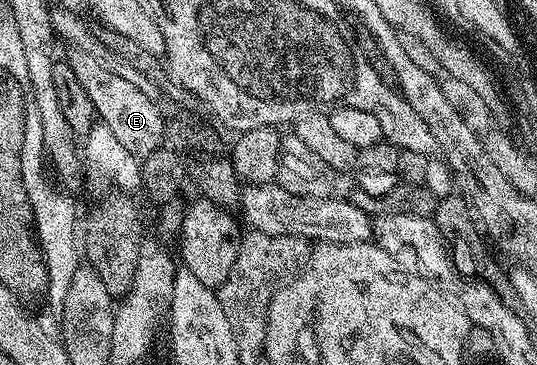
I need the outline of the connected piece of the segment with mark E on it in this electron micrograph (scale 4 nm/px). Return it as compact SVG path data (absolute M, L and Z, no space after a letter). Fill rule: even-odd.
M70 47L67 63L69 69L75 74L79 86L87 94L91 102L96 119L115 134L115 139L127 145L127 150L132 156L144 158L150 155L150 149L157 144L161 137L161 126L167 121L166 114L161 113L158 101L143 94L139 87L126 79L119 78L110 71L101 70L98 62L91 58L85 51Z

